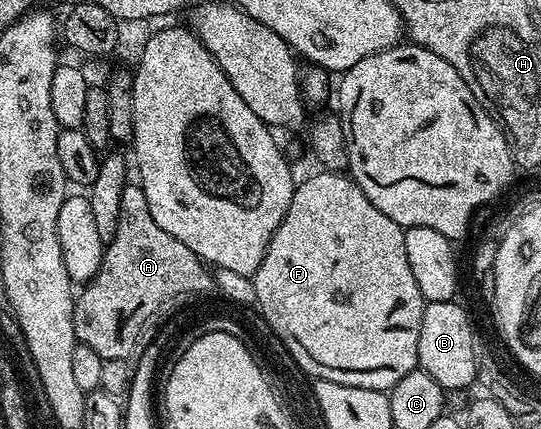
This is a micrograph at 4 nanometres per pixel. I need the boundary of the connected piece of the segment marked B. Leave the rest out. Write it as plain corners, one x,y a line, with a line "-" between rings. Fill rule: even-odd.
457,300
431,301
423,308
420,323
420,343
418,344
419,366
443,391
466,389
475,384
477,378
477,355
473,351
473,339
476,328
470,320
465,304
458,305

